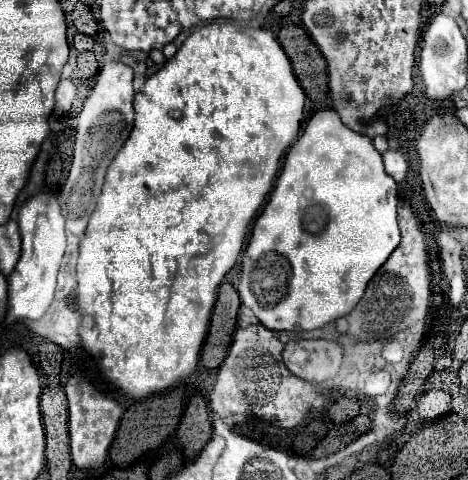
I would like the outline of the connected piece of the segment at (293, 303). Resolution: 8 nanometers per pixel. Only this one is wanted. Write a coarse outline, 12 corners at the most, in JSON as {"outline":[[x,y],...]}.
{"outline":[[316,110],[252,226],[268,330],[342,318],[400,244],[398,186]]}

